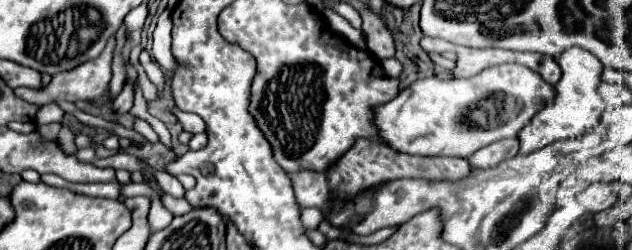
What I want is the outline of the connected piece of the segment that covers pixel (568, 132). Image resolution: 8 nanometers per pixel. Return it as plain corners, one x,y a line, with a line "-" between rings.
572,47
566,49
562,53
562,57
558,59
560,67
562,67
562,79
556,83
556,103
546,105
540,113
536,113
532,117
532,121
518,133
518,141
520,141
520,151
518,155
528,155
534,153
554,141
562,141
562,139
576,139
584,133
590,133
598,123
600,123
600,115
604,111
604,103
598,95
598,85
602,83
602,69
604,65
592,57
592,53
588,53
586,49
580,47

